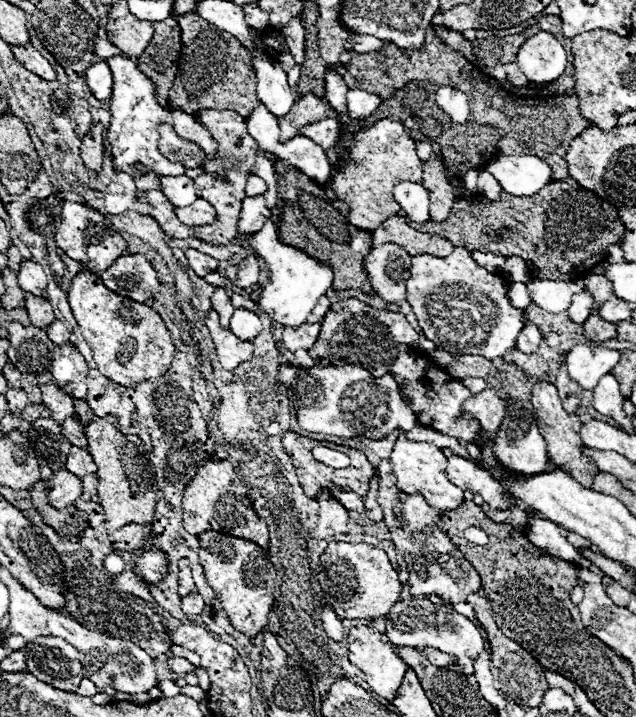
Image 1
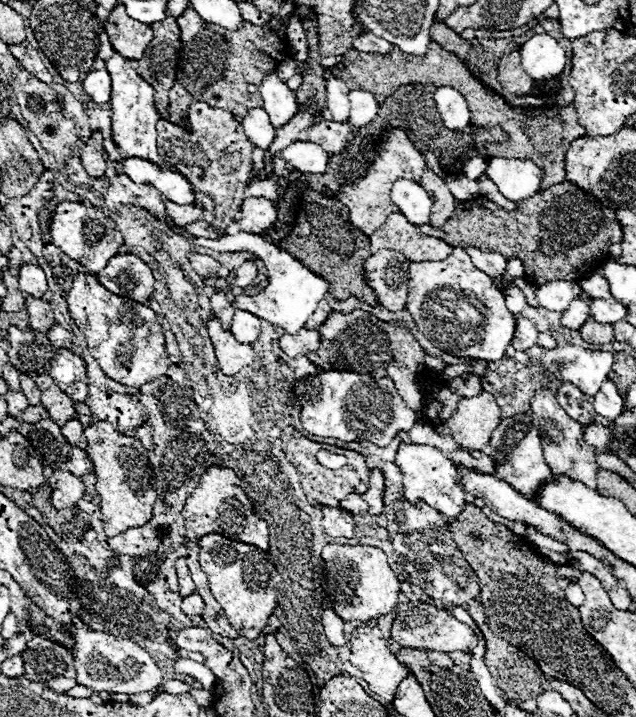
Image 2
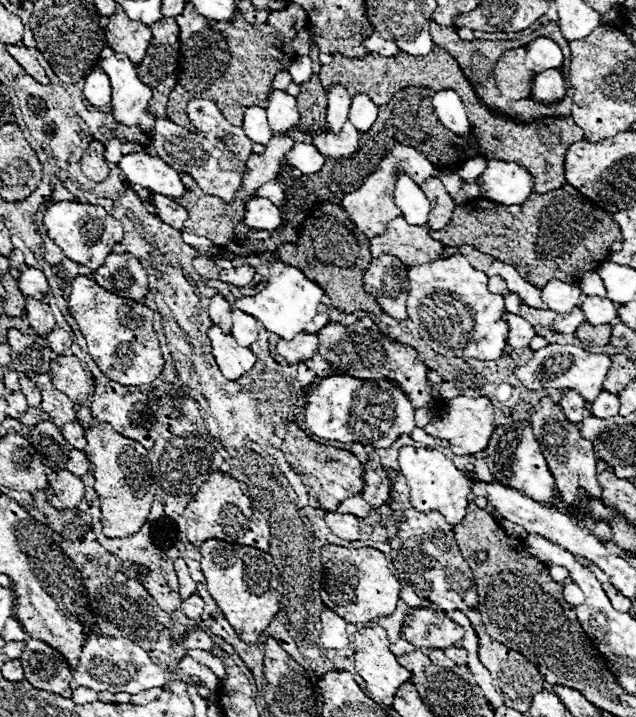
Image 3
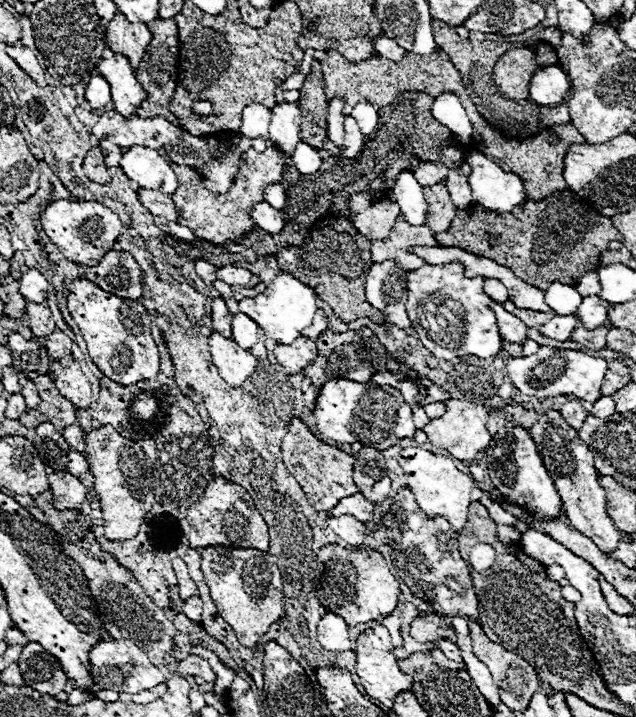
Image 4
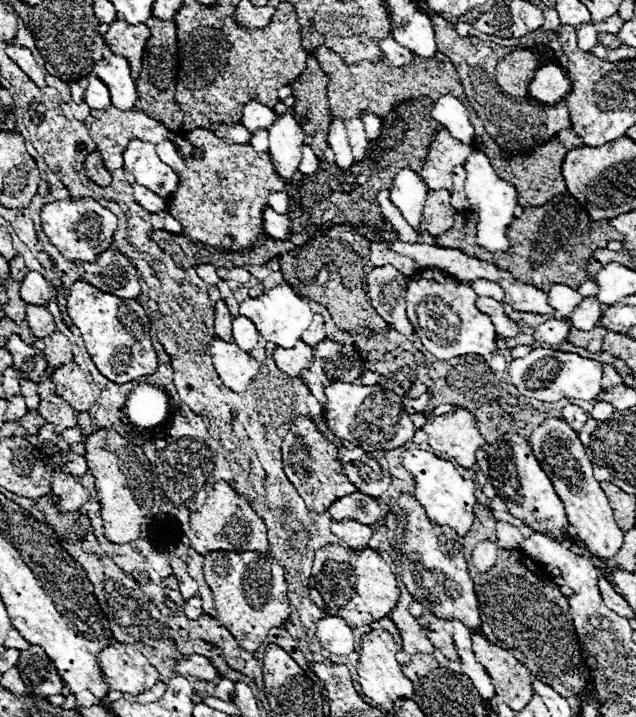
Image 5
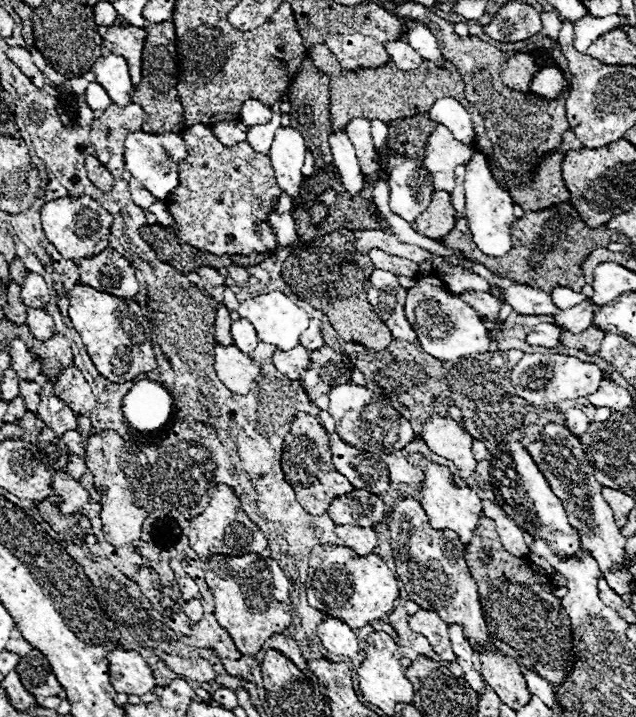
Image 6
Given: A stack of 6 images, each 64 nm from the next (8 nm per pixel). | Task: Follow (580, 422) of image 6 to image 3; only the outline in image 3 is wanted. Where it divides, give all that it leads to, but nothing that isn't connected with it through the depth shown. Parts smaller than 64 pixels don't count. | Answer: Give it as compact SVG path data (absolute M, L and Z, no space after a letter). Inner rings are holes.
M564 392L564 398L560 400L560 408L564 416L568 416L568 422L580 424L584 418L584 398L576 392Z

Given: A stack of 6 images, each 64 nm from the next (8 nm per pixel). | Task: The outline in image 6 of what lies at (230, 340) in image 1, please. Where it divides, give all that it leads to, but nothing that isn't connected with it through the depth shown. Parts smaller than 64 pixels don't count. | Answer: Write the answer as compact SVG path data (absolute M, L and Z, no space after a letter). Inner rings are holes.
M214 346L214 368L218 378L222 380L222 384L234 392L234 394L248 394L252 382L256 380L256 376L260 374L258 364L246 356L244 352L240 352L236 346Z

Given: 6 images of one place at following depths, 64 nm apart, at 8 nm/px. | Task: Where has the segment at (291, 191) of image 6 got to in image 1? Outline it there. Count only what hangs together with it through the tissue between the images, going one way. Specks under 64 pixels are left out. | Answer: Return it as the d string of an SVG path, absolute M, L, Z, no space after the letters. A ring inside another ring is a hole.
M256 52L254 56L254 70L256 70L256 94L262 104L272 112L276 120L284 118L294 106L294 92L288 86L286 74L280 64L270 62L264 58L264 52Z

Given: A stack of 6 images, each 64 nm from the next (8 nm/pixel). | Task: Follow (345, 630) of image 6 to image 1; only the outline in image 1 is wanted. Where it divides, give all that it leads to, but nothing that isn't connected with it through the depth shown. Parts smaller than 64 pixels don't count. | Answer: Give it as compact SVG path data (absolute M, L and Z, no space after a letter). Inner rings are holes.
M324 608L324 610L322 610L322 624L324 624L326 634L328 634L332 640L336 640L336 642L344 640L342 620L334 614L334 610L332 610L332 608Z

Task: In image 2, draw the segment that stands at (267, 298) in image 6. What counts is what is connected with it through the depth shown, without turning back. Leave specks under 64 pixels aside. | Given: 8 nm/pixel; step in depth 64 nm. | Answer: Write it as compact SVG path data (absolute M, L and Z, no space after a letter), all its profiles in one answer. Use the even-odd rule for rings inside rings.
M240 232L236 236L224 236L222 240L210 240L210 238L194 238L188 236L188 240L196 246L204 246L216 252L238 252L238 250L248 250L252 254L256 254L258 258L264 260L264 264L270 270L270 282L268 286L256 294L256 296L238 295L235 296L232 306L241 310L248 310L254 316L258 316L260 320L266 320L274 326L280 326L284 332L288 334L298 334L300 328L304 328L306 320L314 314L318 302L324 298L324 294L328 292L328 282L322 280L320 276L312 274L308 268L304 268L296 258L292 258L288 252L282 252L276 244L268 242L266 236L260 234L250 234L250 232Z

